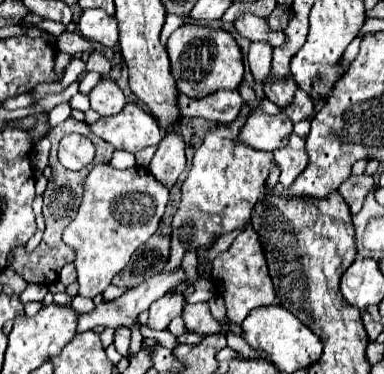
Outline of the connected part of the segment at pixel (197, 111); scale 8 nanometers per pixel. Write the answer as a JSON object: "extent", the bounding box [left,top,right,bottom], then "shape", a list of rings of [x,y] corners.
{"extent":[176,89,242,123],"shape":[[[220,89],[202,99],[190,99],[188,95],[178,93],[176,105],[178,105],[182,117],[204,117],[210,121],[232,123],[240,113],[242,99],[240,99],[238,91]]]}

